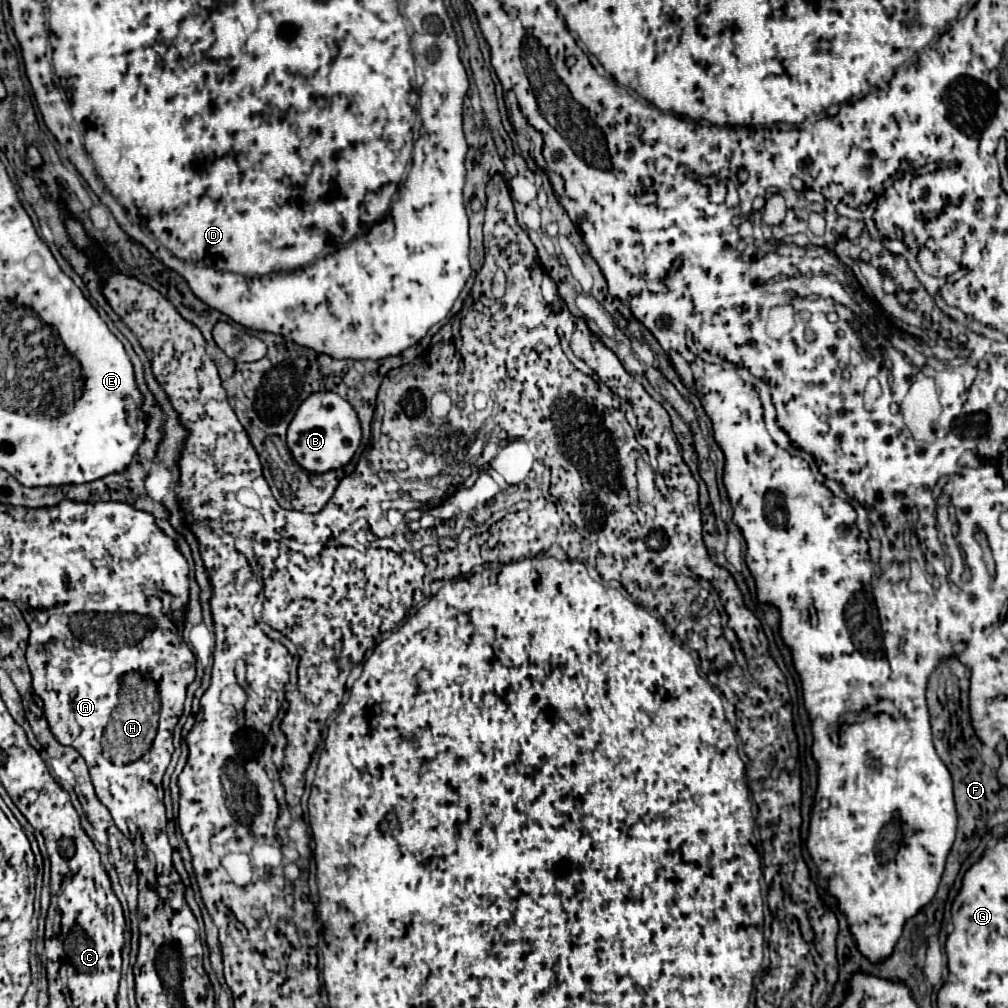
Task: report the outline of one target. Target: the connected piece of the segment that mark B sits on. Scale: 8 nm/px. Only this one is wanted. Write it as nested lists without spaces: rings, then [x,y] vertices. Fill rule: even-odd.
[[[315,392],[297,410],[287,428],[287,448],[293,460],[307,472],[323,474],[343,468],[355,454],[361,440],[361,426],[353,406],[335,392]]]

